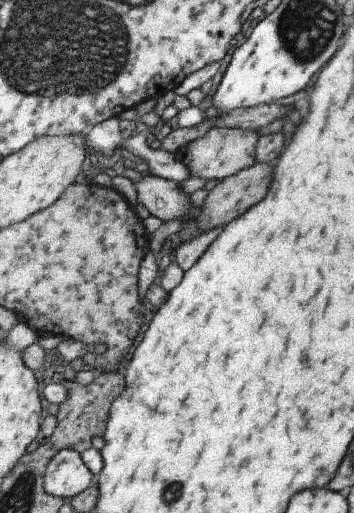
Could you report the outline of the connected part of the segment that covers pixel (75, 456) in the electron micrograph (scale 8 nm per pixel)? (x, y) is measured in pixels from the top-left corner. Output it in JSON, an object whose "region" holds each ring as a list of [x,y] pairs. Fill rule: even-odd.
{"region":[[[72,448],[56,452],[43,473],[44,489],[53,496],[74,497],[93,484],[93,473],[85,466],[81,453]]]}

